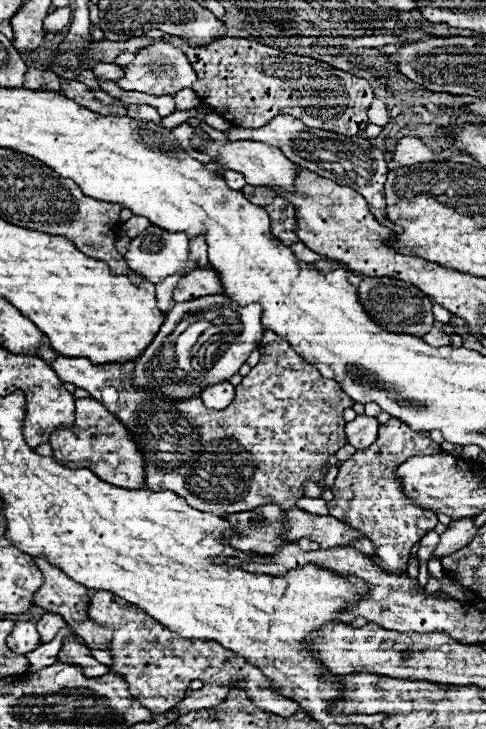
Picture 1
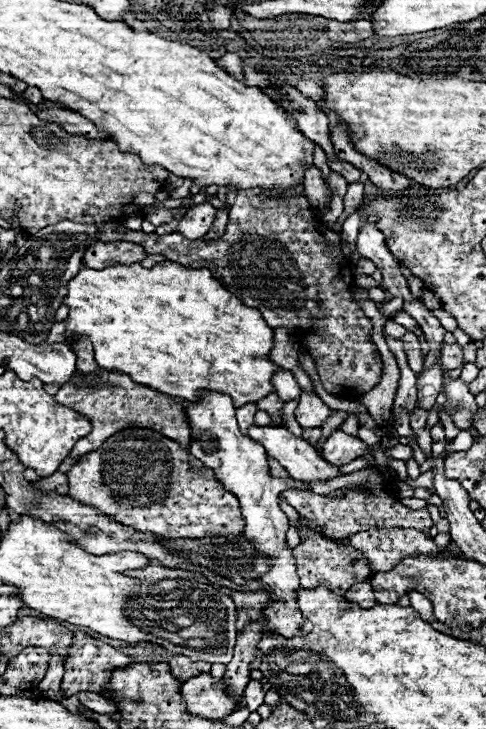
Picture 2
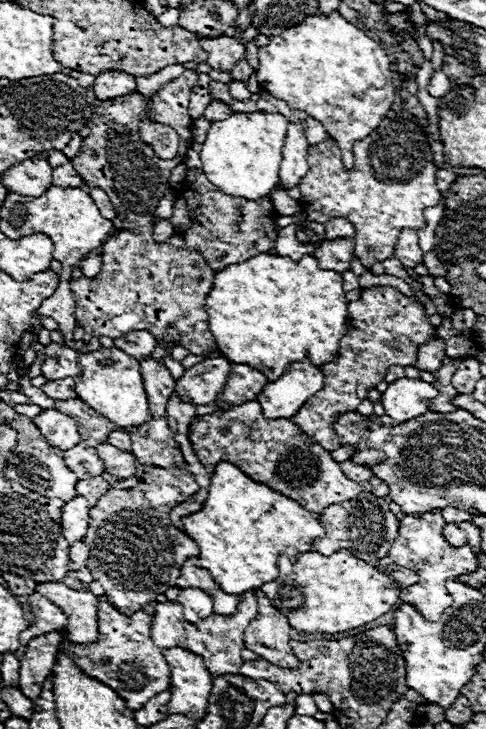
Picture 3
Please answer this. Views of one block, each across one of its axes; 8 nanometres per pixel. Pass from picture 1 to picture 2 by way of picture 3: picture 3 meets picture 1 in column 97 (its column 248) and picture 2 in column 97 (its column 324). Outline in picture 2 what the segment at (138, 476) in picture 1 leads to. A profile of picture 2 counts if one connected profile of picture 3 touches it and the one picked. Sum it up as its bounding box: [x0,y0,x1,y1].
[68,428,244,538]

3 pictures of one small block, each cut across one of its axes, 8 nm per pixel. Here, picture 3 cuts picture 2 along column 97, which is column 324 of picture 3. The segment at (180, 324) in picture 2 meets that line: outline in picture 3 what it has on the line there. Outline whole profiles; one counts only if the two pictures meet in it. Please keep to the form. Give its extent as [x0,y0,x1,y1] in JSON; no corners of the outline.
[204,254,346,382]

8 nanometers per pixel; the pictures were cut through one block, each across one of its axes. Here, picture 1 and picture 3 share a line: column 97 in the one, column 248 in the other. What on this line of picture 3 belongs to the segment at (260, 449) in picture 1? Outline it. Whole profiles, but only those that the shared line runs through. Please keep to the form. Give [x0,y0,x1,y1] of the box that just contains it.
[218,364,268,408]

